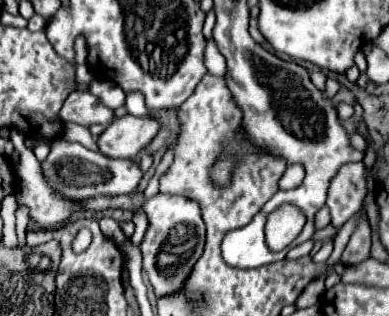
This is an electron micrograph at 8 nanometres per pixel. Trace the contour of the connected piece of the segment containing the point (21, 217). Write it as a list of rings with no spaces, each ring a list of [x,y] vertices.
[[[19,206],[16,213],[16,234],[19,247],[26,244],[26,230],[29,223],[29,209],[25,206]]]

